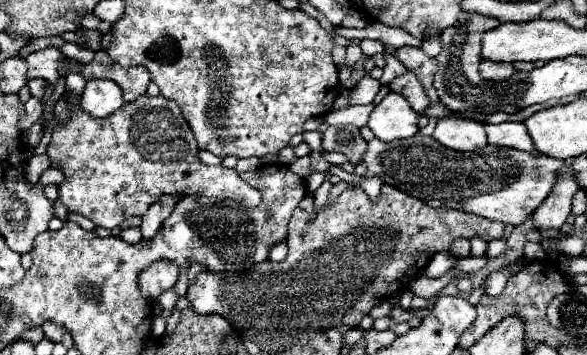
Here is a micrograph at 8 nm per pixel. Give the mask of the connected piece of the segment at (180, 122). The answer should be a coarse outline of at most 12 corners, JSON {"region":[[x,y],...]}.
{"region":[[74,107],[48,157],[68,211],[112,229],[166,193],[260,191],[198,161],[180,107]]}

